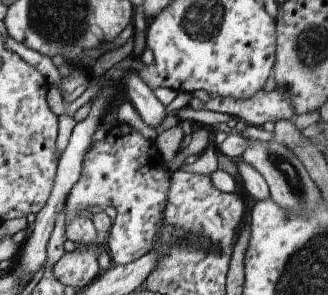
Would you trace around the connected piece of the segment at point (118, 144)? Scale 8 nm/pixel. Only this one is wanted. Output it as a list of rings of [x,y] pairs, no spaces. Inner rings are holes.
[[[119,121],[104,140],[94,141],[83,156],[80,178],[70,189],[64,205],[66,219],[70,220],[87,207],[115,207],[116,220],[112,221],[107,241],[102,243],[113,264],[128,264],[155,249],[168,202],[171,176],[156,142],[144,137],[135,127]]]

